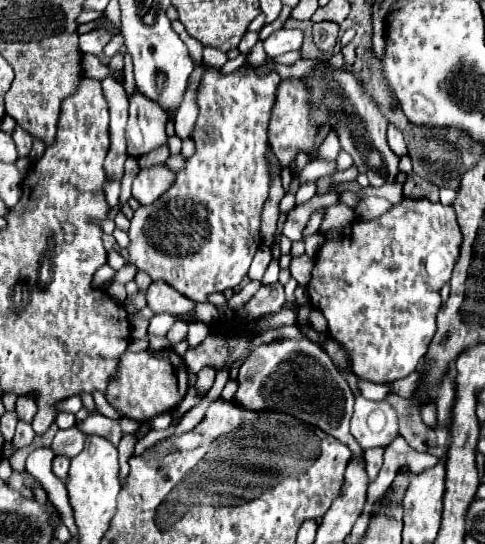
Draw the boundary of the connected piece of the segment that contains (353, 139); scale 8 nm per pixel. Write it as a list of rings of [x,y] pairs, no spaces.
[[[320,68],[308,74],[306,82],[312,88],[312,112],[318,126],[336,128],[342,150],[346,150],[354,158],[354,166],[358,168],[358,172],[364,172],[372,186],[394,182],[400,158],[390,150],[386,142],[388,120],[382,116],[376,102],[372,102],[370,94],[356,82],[356,78],[352,74],[346,74],[346,70]]]

